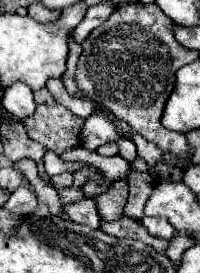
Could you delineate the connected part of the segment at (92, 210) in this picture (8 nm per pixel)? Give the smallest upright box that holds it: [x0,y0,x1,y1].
[62,199,98,229]

